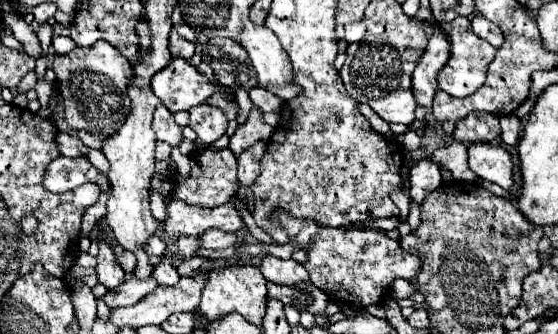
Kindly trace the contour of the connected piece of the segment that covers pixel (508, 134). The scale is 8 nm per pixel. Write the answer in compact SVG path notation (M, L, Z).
M516 115L500 116L501 139L509 146L515 146L521 136L520 119Z

